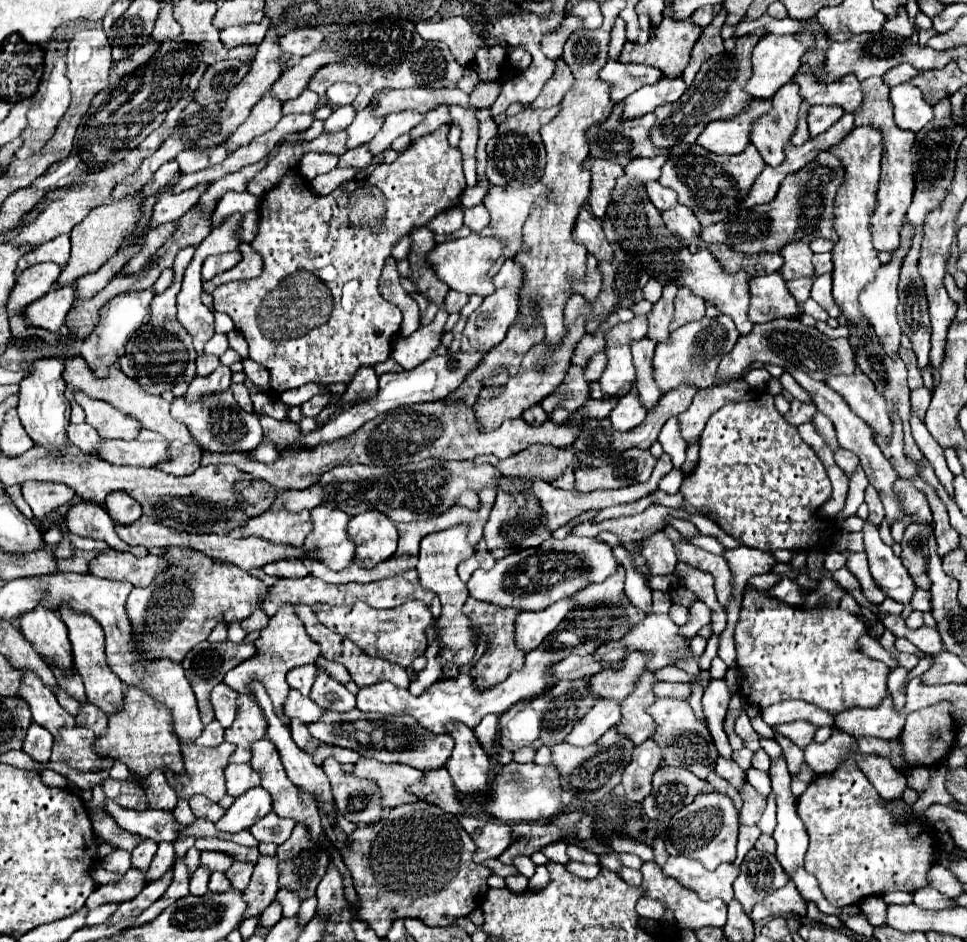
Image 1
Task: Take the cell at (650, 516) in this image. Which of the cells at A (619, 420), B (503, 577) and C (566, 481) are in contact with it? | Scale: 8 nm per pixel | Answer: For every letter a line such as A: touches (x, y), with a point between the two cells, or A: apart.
A: apart
B: touches (583, 536)
C: apart

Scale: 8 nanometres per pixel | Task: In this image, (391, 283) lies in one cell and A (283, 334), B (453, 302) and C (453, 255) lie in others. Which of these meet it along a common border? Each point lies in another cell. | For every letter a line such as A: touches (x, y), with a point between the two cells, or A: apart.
A: touches (388, 300)
B: apart
C: apart

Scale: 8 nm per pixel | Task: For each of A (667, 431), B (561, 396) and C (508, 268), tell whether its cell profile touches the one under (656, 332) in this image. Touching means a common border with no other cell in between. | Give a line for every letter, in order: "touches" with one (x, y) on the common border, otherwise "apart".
A: apart
B: apart
C: apart

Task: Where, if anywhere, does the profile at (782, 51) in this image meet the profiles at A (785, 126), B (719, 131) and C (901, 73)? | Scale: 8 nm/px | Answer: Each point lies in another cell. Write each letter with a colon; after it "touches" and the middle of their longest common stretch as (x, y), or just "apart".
A: touches (780, 88)
B: touches (761, 98)
C: apart

